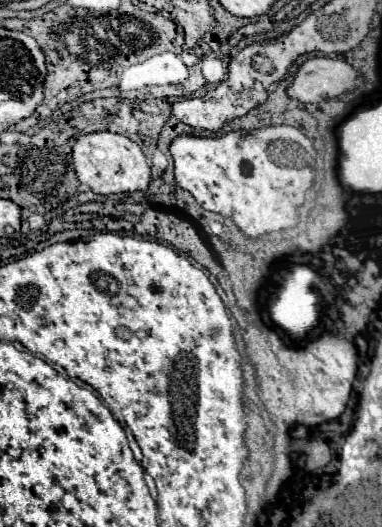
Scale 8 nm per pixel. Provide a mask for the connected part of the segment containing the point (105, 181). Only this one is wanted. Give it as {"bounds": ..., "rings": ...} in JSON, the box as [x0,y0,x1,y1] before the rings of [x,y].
{"bounds":[73,131,151,195],"rings":[[[107,131],[79,137],[77,145],[73,147],[73,165],[75,165],[79,181],[97,195],[147,191],[149,179],[151,179],[151,169],[139,145],[123,135],[107,133]]]}

